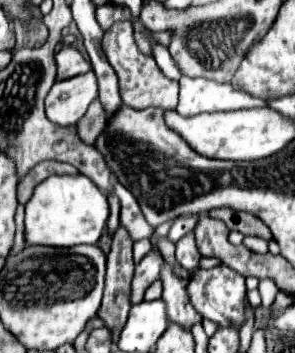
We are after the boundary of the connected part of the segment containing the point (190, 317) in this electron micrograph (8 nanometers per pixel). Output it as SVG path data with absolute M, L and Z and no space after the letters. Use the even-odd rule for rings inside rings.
M168 264L162 266L162 278L160 280L164 282L162 300L166 300L166 312L170 316L170 322L184 326L186 330L190 330L198 322L202 322L202 316L198 316L198 312L188 302L188 294L186 294L188 280L174 276L174 272Z

